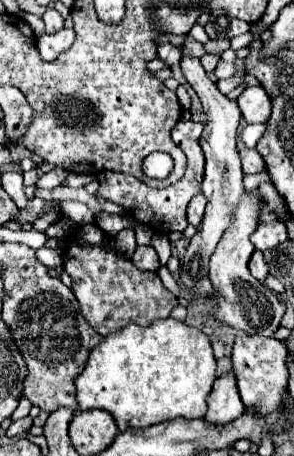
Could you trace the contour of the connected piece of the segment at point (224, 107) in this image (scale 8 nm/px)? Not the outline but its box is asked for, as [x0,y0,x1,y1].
[181,47,245,297]

